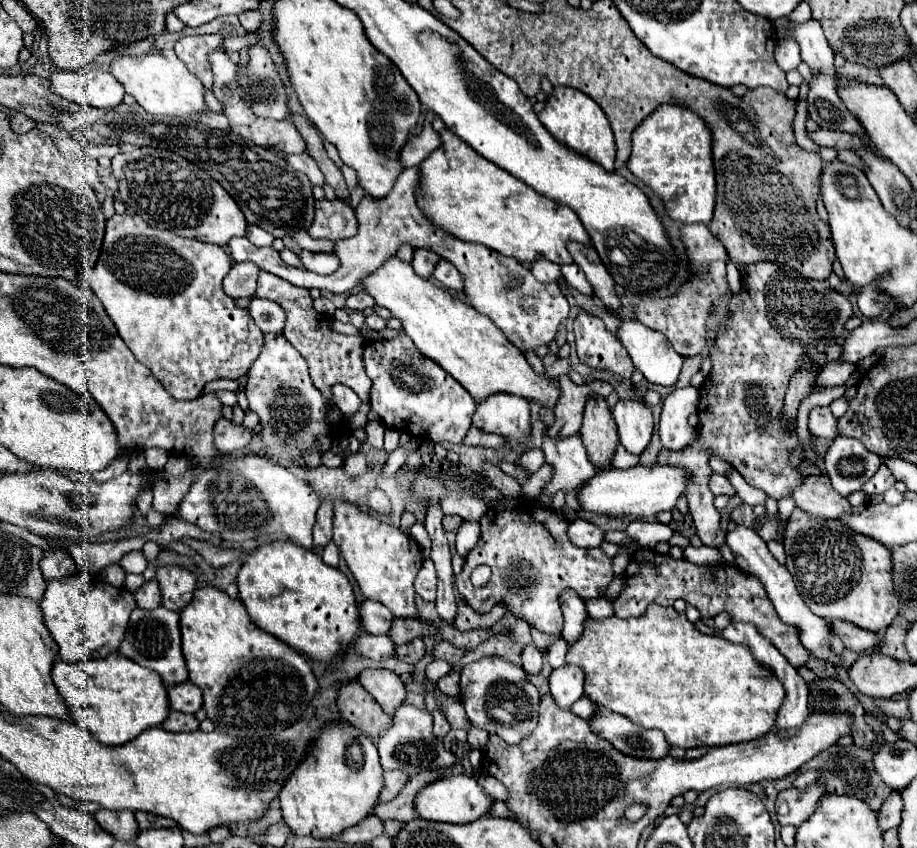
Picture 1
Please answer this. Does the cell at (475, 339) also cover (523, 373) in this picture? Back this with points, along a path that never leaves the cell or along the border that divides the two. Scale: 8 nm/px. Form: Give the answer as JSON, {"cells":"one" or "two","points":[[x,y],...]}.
{"cells":"one","points":[[513,371]]}

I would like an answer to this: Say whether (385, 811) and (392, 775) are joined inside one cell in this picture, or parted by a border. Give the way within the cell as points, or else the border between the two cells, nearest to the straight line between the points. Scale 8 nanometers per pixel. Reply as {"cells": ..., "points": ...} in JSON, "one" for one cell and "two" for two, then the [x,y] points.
{"cells":"two","points":[[378,803],[385,803],[397,797],[403,786],[407,783],[408,777]]}

